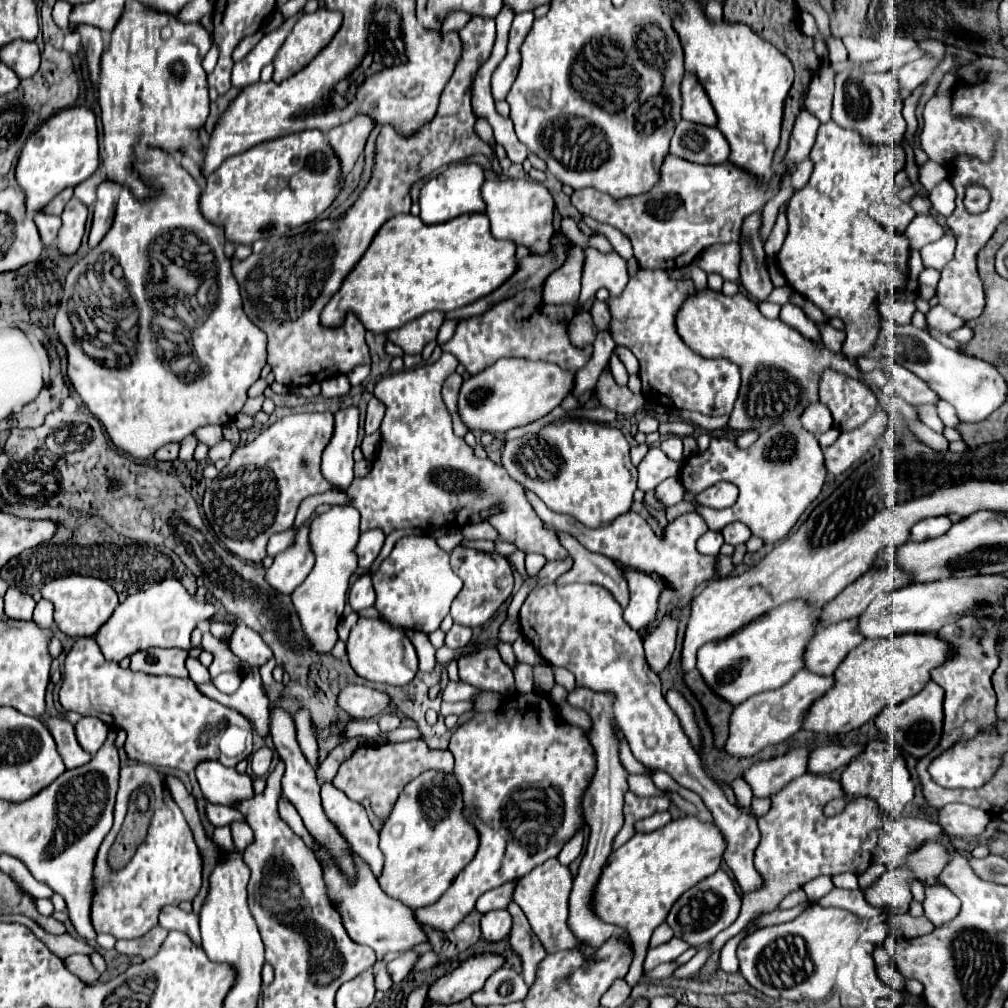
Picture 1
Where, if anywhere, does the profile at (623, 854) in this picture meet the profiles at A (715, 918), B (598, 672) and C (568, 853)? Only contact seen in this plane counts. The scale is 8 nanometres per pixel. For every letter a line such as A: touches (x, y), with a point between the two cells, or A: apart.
A: touches (688, 890)
B: touches (722, 835)
C: apart

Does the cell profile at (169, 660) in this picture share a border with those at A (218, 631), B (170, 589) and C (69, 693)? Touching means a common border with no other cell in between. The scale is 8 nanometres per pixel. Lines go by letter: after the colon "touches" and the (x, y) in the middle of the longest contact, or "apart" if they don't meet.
A: apart
B: touches (160, 647)
C: touches (157, 675)

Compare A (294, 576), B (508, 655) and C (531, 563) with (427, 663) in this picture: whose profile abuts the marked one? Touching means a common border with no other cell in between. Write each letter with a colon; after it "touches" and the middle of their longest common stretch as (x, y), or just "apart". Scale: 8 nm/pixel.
A: apart
B: apart
C: apart

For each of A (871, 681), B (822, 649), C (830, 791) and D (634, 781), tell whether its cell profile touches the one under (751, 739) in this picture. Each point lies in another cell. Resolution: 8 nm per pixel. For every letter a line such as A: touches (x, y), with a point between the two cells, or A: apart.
A: touches (818, 699)
B: touches (818, 672)
C: apart
D: apart

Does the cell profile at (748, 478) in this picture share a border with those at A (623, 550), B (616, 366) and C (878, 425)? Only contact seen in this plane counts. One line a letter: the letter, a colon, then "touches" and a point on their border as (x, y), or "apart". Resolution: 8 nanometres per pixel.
A: touches (703, 518)
B: apart
C: touches (823, 462)

